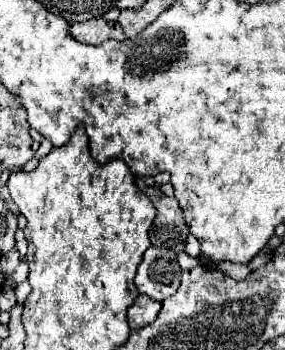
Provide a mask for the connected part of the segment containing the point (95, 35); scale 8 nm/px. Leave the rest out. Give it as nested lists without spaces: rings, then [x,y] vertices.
[[[95,17],[83,23],[73,23],[69,27],[69,35],[79,43],[89,43],[89,45],[101,45],[107,39],[115,39],[115,41],[125,39],[121,25],[109,23],[103,17]]]

